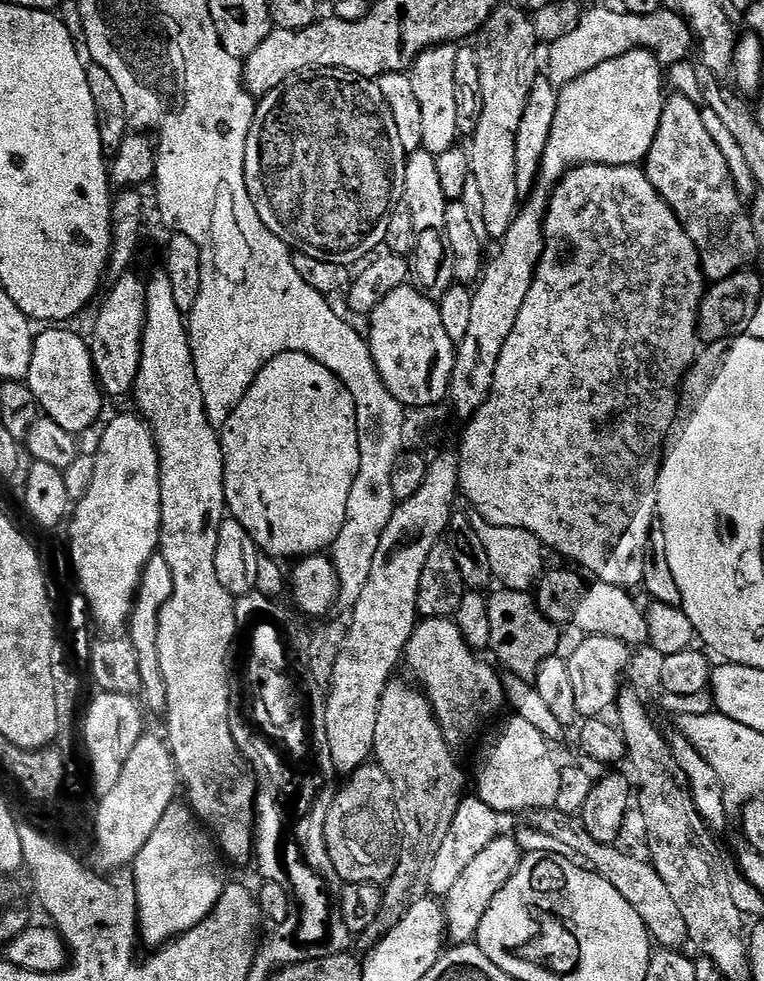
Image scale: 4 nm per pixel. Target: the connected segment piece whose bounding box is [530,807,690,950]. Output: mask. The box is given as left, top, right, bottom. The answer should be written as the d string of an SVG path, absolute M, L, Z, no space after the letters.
M557 807L539 808L537 812L531 813L530 820L538 831L545 832L548 836L560 836L561 842L569 848L569 850L567 849L569 853L577 852L577 854L572 854L577 857L585 856L585 858L580 858L586 861L587 867L597 872L598 875L606 877L626 898L626 902L630 902L630 906L634 906L634 910L638 910L638 918L642 918L642 922L648 927L649 936L661 949L680 950L685 947L684 943L689 943L690 933L686 918L682 914L678 902L674 900L674 894L670 894L670 886L666 886L666 882L662 882L655 864L649 862L645 857L644 861L640 856L631 856L630 853L623 852L620 846L599 844L592 840L579 819L565 818Z

